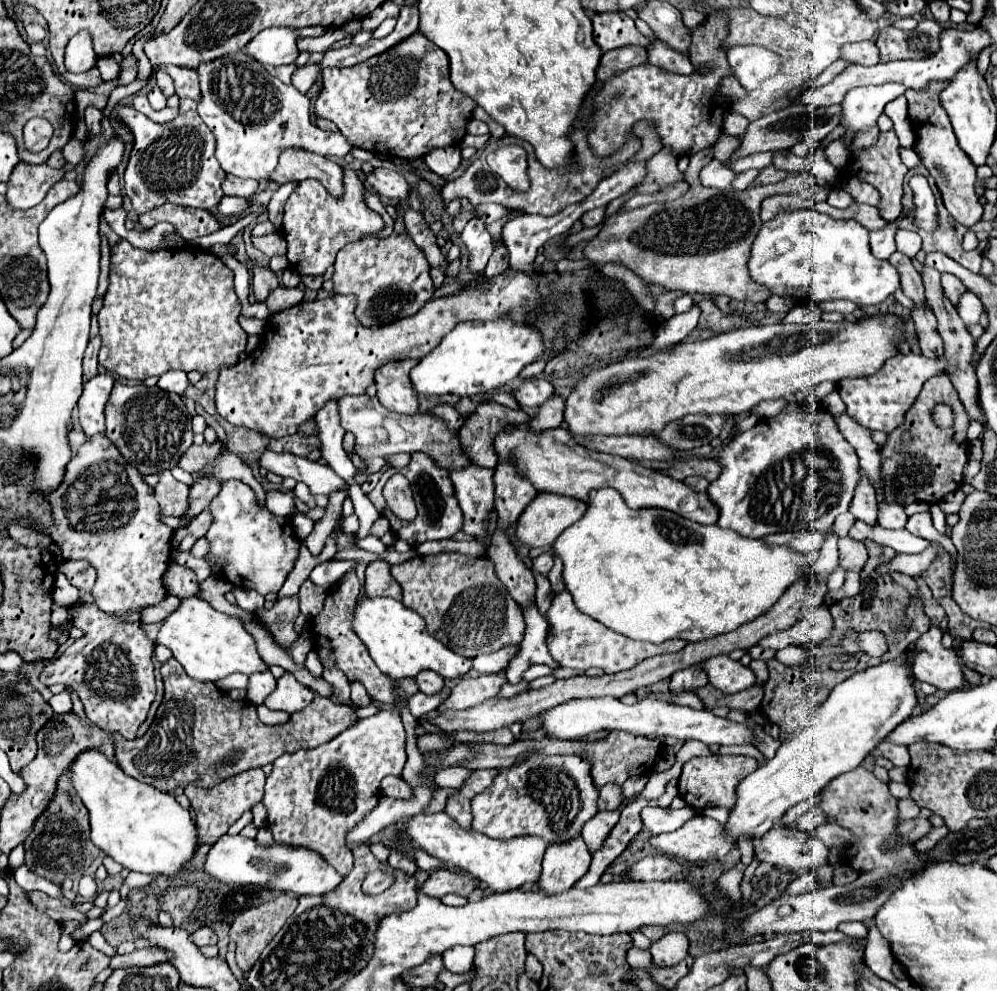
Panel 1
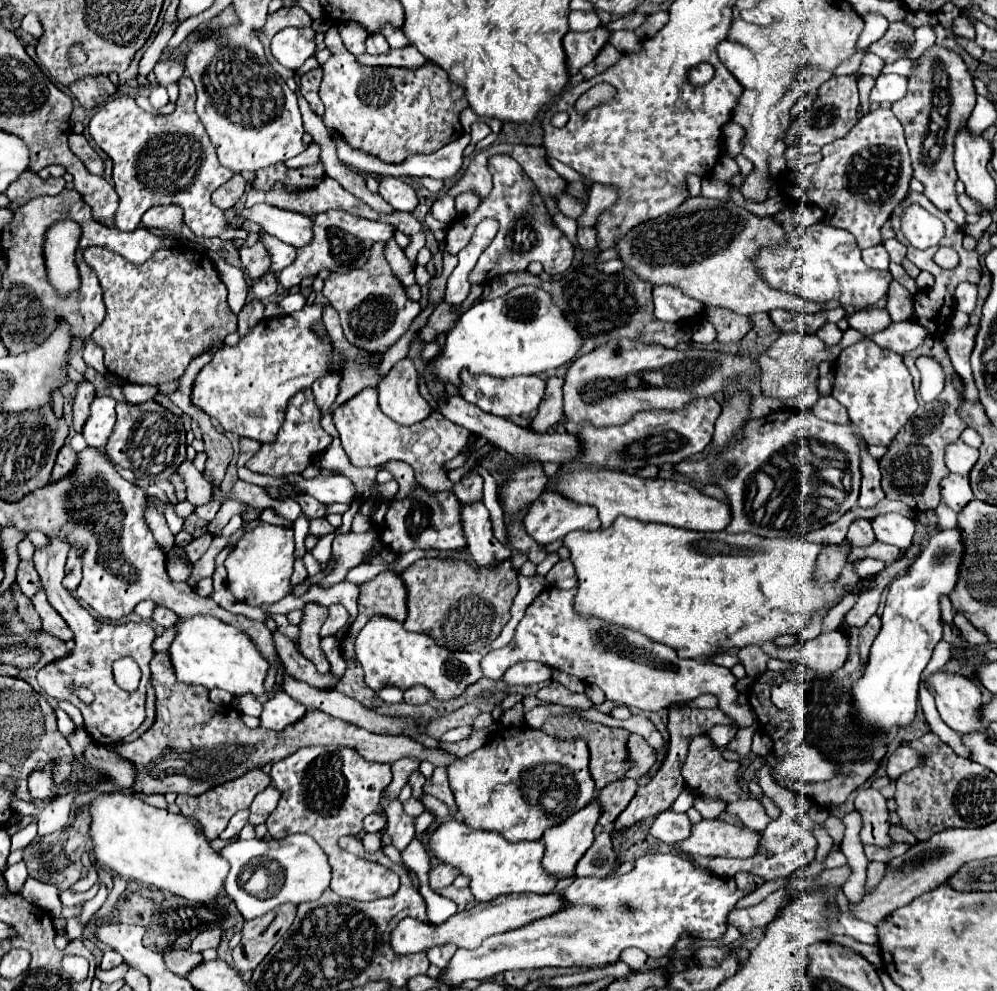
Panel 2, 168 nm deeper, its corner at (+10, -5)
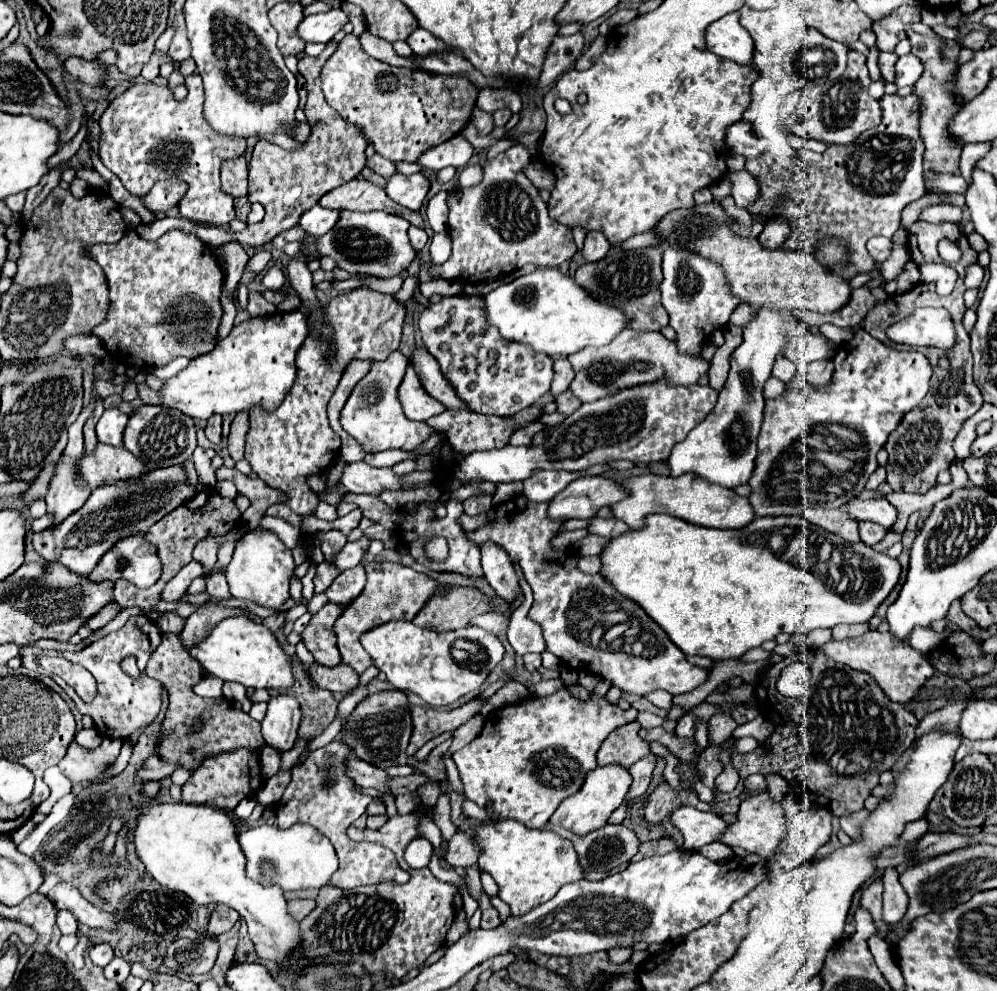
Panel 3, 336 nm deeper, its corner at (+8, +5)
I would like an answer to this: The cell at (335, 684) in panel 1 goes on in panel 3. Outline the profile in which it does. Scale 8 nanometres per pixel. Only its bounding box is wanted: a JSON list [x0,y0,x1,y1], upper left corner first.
[301,602,341,666]

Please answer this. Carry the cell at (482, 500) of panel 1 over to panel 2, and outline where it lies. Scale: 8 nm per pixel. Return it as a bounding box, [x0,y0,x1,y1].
[461,502,511,568]

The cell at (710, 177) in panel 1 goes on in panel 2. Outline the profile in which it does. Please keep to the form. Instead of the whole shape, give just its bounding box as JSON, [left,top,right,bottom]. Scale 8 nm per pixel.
[577,184,617,226]

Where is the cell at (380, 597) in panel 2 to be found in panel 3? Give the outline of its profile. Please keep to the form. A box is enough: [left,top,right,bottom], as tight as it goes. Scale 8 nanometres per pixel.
[333,562,439,674]

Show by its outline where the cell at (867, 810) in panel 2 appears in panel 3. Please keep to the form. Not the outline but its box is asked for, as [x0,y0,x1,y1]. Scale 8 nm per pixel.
[881,866,909,922]

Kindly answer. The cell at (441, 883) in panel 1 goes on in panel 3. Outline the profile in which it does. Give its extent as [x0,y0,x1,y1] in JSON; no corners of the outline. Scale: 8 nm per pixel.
[445,832,477,868]

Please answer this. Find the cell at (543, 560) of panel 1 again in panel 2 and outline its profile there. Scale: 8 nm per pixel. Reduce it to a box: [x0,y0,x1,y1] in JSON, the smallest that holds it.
[547,560,577,588]

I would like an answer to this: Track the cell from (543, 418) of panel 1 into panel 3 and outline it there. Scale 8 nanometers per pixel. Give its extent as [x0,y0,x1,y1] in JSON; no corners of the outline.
[551,358,575,396]

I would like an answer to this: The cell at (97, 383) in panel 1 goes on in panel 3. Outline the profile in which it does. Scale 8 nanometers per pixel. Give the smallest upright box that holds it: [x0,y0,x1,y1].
[95,408,127,446]

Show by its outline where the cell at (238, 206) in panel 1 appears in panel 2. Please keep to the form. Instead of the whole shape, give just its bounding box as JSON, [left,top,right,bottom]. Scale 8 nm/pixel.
[241,206,313,248]

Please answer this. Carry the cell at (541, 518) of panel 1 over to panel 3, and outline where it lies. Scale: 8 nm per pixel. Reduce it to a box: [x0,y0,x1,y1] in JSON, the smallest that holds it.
[547,476,627,520]

